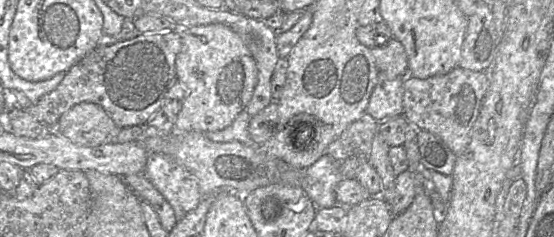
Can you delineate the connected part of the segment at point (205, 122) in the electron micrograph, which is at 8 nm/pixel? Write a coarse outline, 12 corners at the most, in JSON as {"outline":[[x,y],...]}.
{"outline":[[222,24],[179,29],[174,131],[220,131],[257,67]]}

